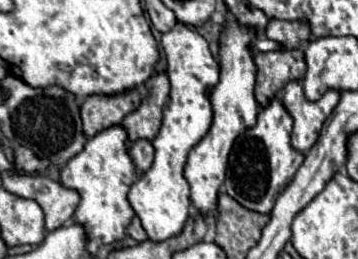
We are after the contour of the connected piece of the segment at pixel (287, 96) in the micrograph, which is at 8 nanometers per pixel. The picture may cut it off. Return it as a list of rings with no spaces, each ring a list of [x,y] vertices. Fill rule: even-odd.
[[[291,81],[283,87],[281,103],[287,113],[293,117],[291,145],[299,153],[307,153],[319,137],[323,121],[331,115],[339,103],[339,91],[327,91],[319,101],[311,103],[303,95],[303,87],[297,81]]]

